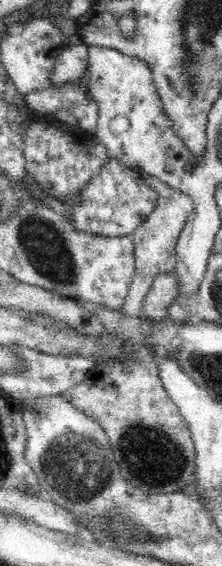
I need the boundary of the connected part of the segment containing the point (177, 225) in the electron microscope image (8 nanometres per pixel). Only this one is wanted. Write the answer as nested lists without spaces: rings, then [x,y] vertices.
[[[145,173],[144,177],[151,188],[160,195],[151,216],[130,234],[134,244],[135,276],[133,276],[133,282],[130,284],[125,304],[120,308],[120,313],[123,316],[128,316],[128,318],[140,318],[142,316],[142,302],[151,285],[160,275],[171,273],[174,269],[176,240],[194,208],[193,199],[188,195],[166,185],[149,173]]]

